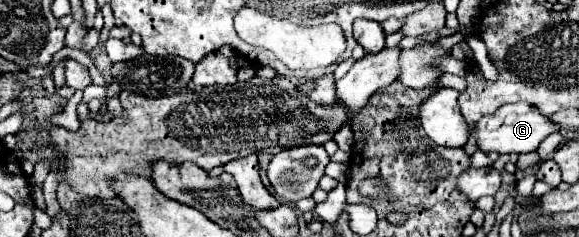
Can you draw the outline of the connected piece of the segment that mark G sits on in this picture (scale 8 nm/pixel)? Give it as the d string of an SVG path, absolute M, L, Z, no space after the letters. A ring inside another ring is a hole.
M515 102L515 104L503 104L497 112L483 116L475 130L471 132L471 136L475 136L475 146L477 150L489 154L489 152L497 152L497 154L521 154L521 152L533 152L537 150L537 146L553 132L557 132L559 128L555 124L549 122L547 116L541 116L533 106L527 106L527 102Z

